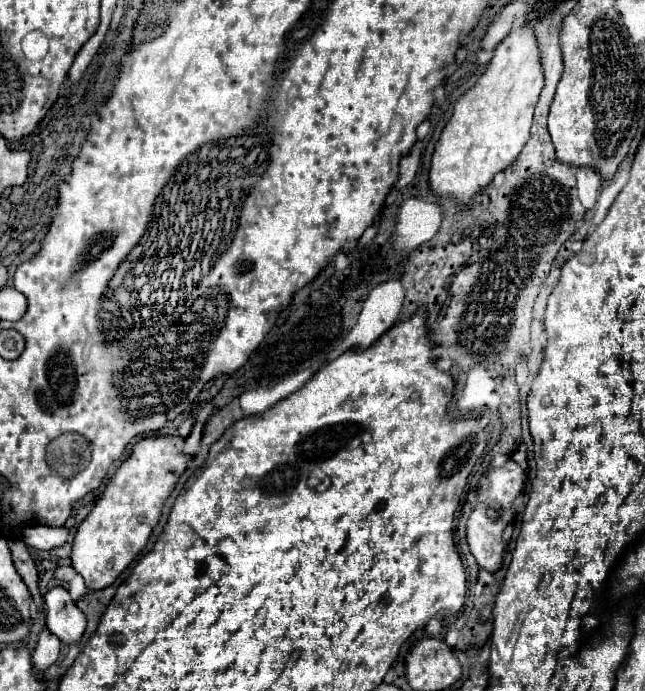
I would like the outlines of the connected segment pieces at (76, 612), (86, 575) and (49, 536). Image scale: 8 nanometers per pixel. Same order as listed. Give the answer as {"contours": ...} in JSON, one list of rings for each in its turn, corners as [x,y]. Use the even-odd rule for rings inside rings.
{"contours":[[[[53,587],[45,595],[45,627],[65,645],[77,643],[85,633],[87,617],[63,587]]],[[[145,437],[133,447],[131,457],[115,471],[103,497],[77,527],[73,539],[73,569],[85,579],[91,591],[109,587],[147,545],[161,517],[165,499],[175,489],[189,459],[191,457],[183,455],[181,437]]],[[[25,525],[21,529],[21,539],[35,549],[55,549],[61,547],[67,539],[69,531],[65,527],[45,527],[45,525]]]]}

